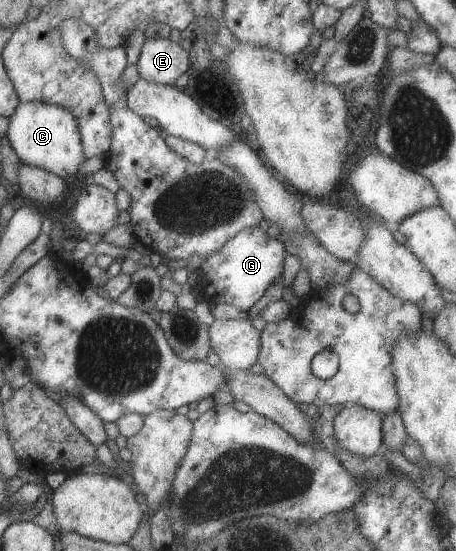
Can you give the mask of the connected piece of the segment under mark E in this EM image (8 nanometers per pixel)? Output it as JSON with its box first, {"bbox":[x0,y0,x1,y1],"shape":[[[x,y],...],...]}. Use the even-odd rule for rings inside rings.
{"bbox":[136,38,189,85],"shape":[[[149,38],[141,46],[136,66],[139,77],[156,84],[174,85],[188,70],[189,59],[179,43],[168,38]]]}

